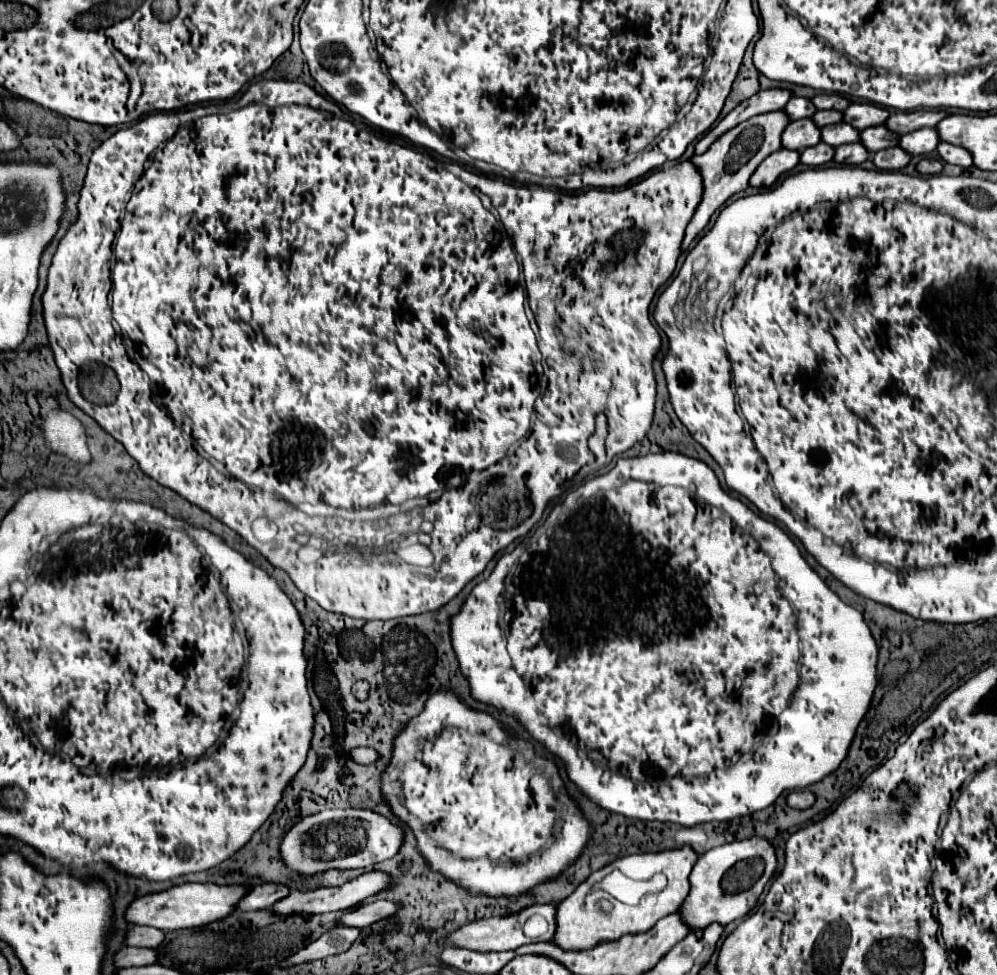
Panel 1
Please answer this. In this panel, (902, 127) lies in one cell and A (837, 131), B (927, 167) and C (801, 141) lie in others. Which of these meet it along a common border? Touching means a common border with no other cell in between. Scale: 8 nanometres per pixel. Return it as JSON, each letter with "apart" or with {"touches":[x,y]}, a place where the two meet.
{"A":"apart","B":"apart","C":"apart"}

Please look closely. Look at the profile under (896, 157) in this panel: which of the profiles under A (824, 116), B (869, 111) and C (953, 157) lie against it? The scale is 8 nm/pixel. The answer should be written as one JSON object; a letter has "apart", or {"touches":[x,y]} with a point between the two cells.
{"A":"apart","B":"apart","C":"apart"}

